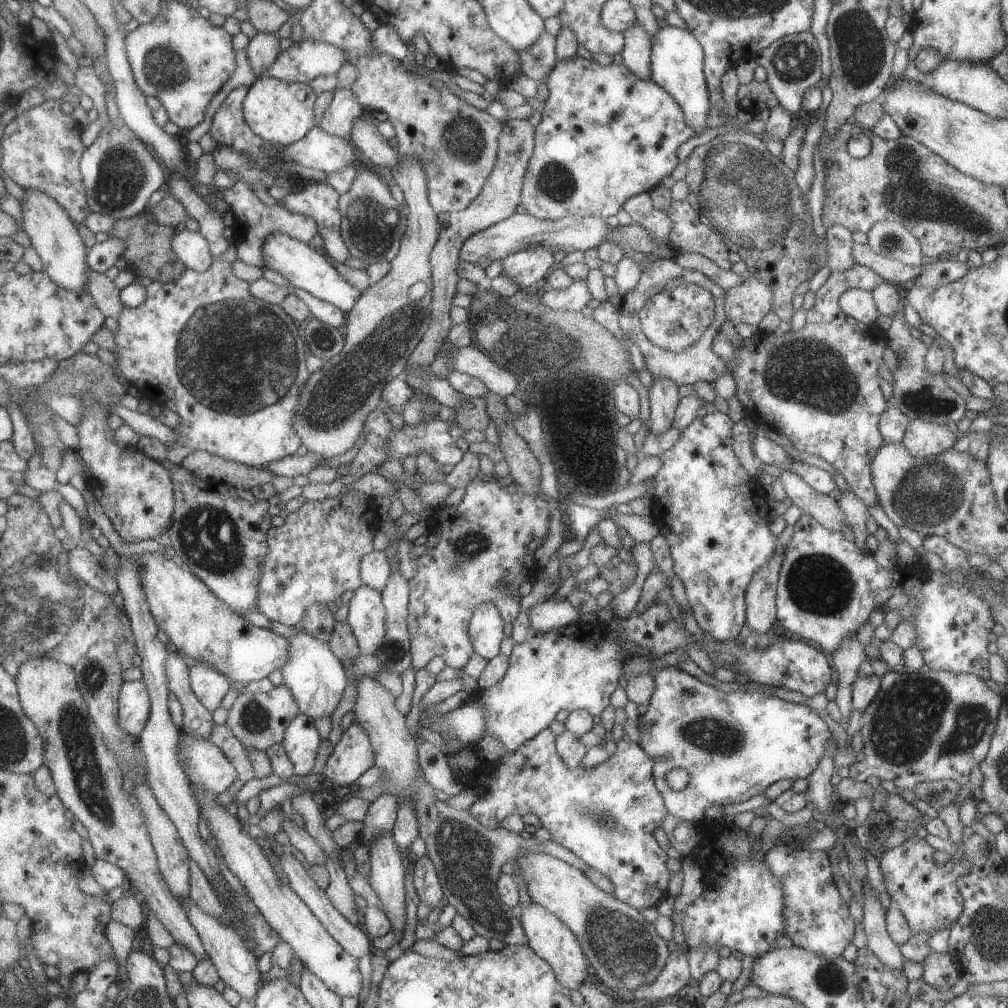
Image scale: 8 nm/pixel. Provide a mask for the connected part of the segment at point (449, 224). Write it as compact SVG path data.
M527 119L507 121L504 126L504 133L500 137L498 164L485 184L481 195L466 210L439 214L442 225L441 235L435 249L432 251L434 287L434 300L433 305L431 305L432 326L421 340L420 345L417 346L415 352L413 352L412 358L409 358L409 369L431 367L431 364L439 358L438 353L442 350L448 335L454 328L453 320L451 320L451 308L453 308L453 300L458 294L457 282L462 278L458 271L463 262L460 258L460 253L465 242L477 232L489 229L499 222L514 216L517 213L517 208L522 204L522 191L526 173L536 150L536 128Z

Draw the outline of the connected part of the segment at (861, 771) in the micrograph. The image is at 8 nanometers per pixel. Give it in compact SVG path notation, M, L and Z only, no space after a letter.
M923 666L923 672L888 670L880 680L877 695L865 708L861 718L864 756L848 767L848 778L854 782L864 782L868 776L874 776L909 791L913 791L917 784L939 780L964 785L969 781L971 770L979 767L987 755L1001 704L1002 696L991 692L985 682L973 674L930 670L927 666Z

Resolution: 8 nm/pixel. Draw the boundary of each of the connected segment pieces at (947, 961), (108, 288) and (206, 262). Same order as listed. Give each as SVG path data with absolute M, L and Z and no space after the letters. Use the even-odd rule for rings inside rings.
M933 952L922 963L922 980L937 991L947 991L957 982L955 964L946 953Z
M90 268L88 275L90 276L89 293L94 297L103 315L118 319L126 308L120 298L122 290L119 290L115 282L103 273Z
M185 229L177 232L173 238L173 249L189 269L199 273L205 273L216 261L209 240L201 231Z

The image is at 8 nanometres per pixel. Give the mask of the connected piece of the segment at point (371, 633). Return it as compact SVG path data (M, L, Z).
M362 585L353 592L348 620L364 655L375 655L386 638L384 595L375 587Z

